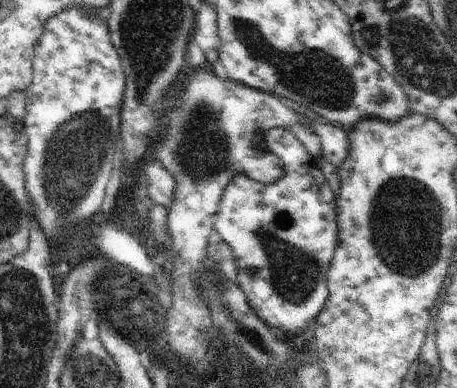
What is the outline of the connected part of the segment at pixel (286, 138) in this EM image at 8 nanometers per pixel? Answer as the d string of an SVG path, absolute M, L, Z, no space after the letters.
M275 127L263 135L263 142L259 143L259 147L280 158L285 167L285 176L275 184L266 185L245 173L234 174L220 198L213 223L214 236L231 247L238 268L238 285L245 293L252 311L267 325L300 335L314 323L330 295L327 271L339 242L335 202L337 196L322 172L317 169L317 159L310 155L292 130Z

